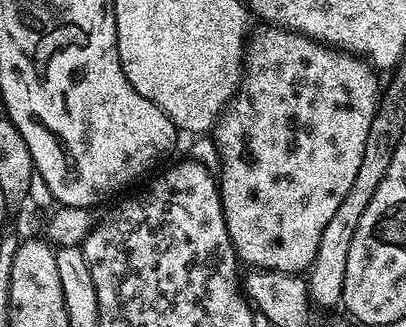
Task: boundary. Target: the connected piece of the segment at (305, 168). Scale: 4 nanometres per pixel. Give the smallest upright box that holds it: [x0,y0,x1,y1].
[211,28,379,276]

